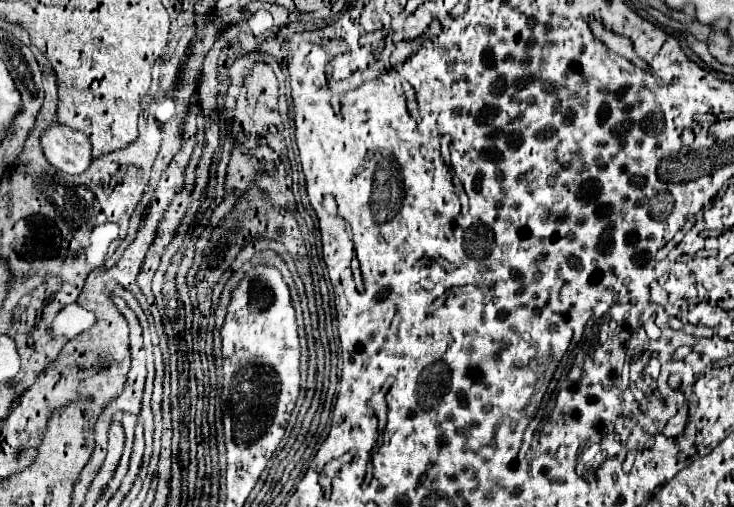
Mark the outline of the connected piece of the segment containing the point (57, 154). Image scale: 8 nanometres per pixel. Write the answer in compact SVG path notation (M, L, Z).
M57 124L43 134L41 146L47 162L65 174L83 174L91 166L89 138L63 124Z

